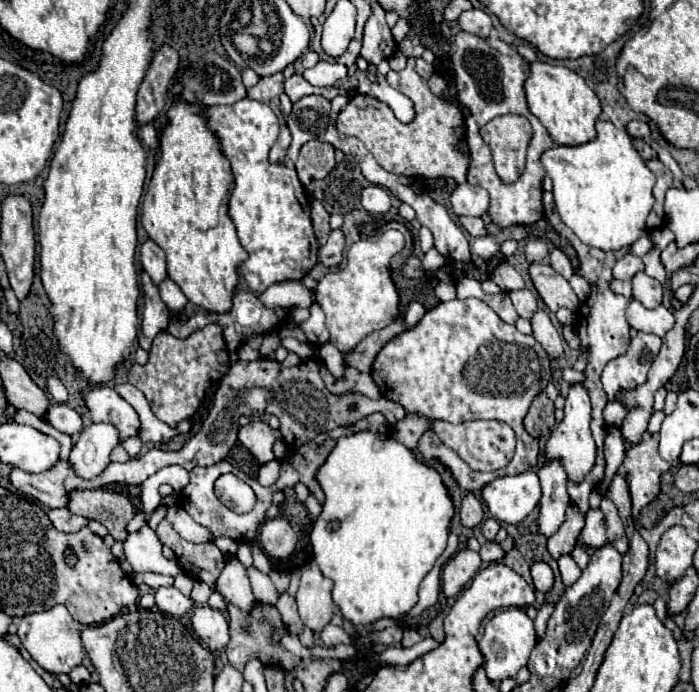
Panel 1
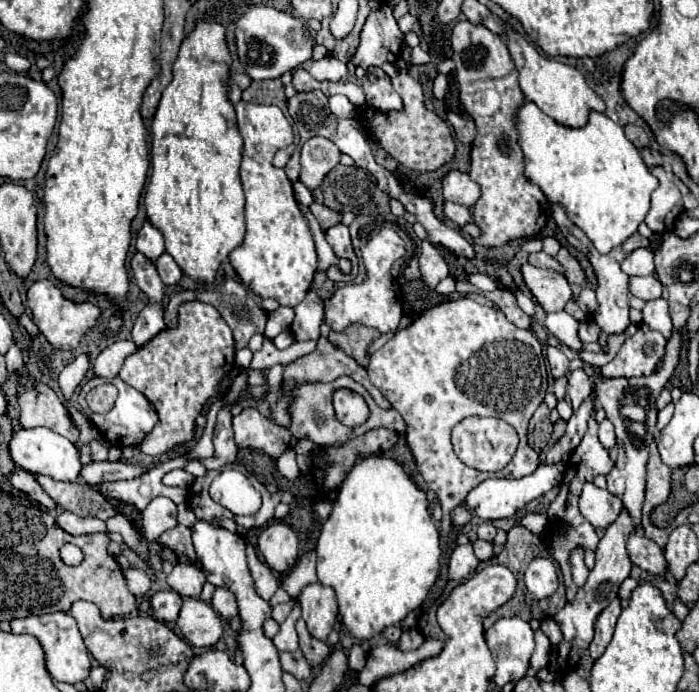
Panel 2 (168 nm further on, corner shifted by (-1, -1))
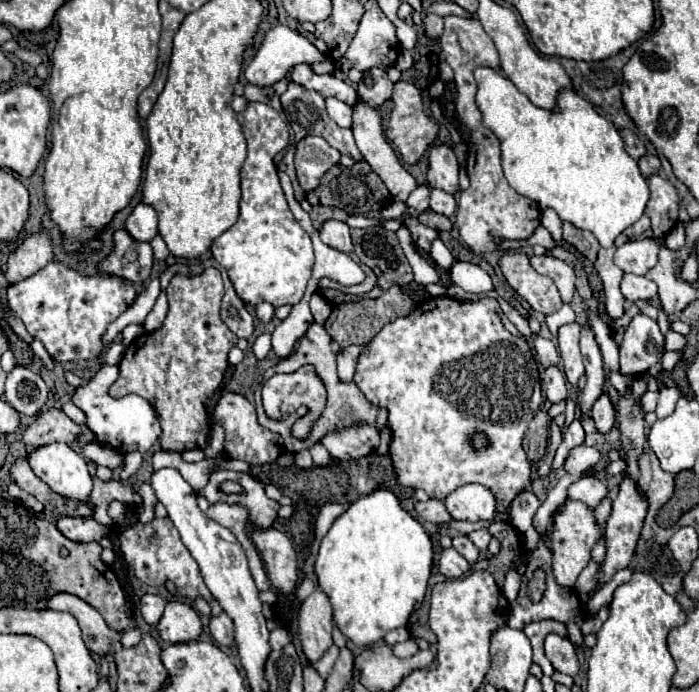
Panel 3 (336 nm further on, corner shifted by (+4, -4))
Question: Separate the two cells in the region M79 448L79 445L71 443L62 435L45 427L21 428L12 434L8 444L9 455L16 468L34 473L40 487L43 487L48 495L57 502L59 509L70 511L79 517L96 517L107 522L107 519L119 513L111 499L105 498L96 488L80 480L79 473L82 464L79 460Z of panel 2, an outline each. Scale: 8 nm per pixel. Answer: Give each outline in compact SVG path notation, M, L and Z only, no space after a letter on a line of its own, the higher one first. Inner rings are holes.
M45 427L21 428L9 440L8 450L16 468L24 469L34 475L46 475L57 481L78 482L82 464L79 460L79 445L71 443L62 435Z
M39 474L36 479L61 510L70 511L79 517L96 517L104 522L119 514L111 499L105 498L83 480L63 482Z

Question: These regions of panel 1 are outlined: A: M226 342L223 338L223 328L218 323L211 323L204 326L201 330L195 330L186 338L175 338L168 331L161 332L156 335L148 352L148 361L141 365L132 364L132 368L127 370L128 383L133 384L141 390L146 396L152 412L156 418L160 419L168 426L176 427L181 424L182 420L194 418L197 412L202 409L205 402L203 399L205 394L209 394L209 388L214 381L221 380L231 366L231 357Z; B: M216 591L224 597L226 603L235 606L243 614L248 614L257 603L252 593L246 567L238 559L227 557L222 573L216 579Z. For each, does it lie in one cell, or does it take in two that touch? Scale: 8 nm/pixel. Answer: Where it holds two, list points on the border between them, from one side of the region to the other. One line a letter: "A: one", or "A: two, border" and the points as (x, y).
A: one
B: one

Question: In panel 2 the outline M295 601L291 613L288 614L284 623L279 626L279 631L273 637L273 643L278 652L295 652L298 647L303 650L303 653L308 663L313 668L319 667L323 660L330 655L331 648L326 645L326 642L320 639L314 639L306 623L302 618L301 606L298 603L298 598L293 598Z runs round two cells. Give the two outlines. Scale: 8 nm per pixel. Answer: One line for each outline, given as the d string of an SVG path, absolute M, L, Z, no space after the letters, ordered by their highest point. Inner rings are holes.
M293 598L295 601L291 613L288 614L284 623L279 626L279 631L273 637L273 643L278 652L295 652L298 649L298 633L296 633L296 624L299 618L302 618L301 606L298 603L298 598Z
M299 618L296 624L296 633L298 633L298 646L303 650L303 653L308 663L313 668L319 667L323 660L330 655L331 648L326 645L326 642L320 639L314 639L303 618Z

